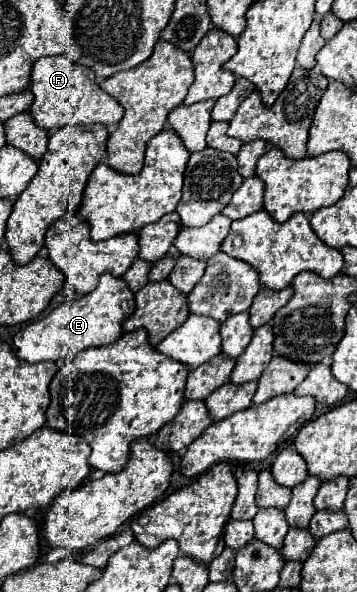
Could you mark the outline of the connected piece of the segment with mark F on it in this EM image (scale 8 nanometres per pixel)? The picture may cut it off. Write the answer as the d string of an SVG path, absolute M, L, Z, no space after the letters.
M65 56L39 58L31 72L31 92L35 102L29 112L41 128L61 128L67 124L103 124L113 126L123 118L123 106L97 84L95 72L87 66L73 64Z

